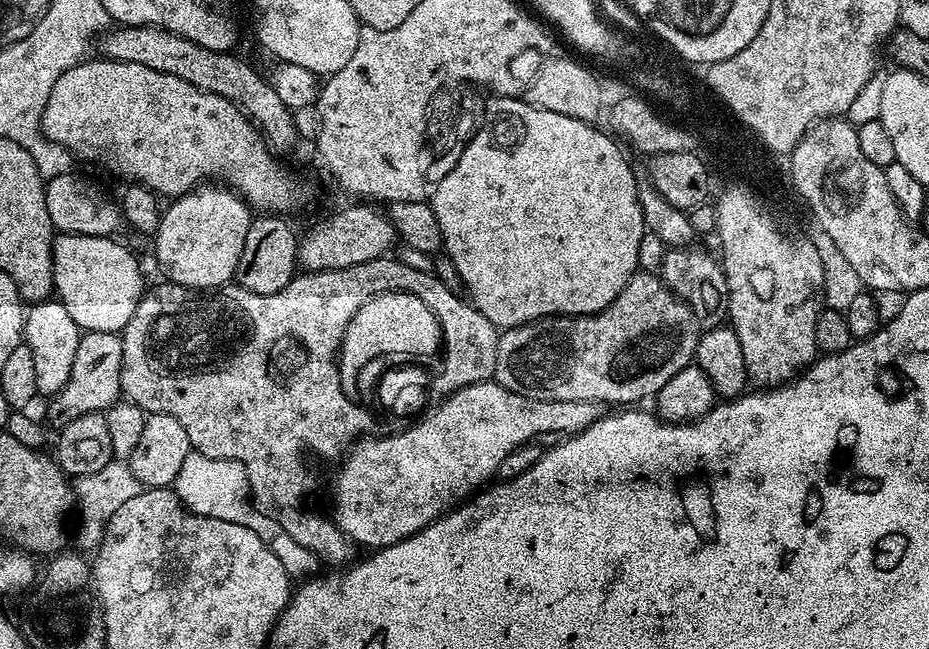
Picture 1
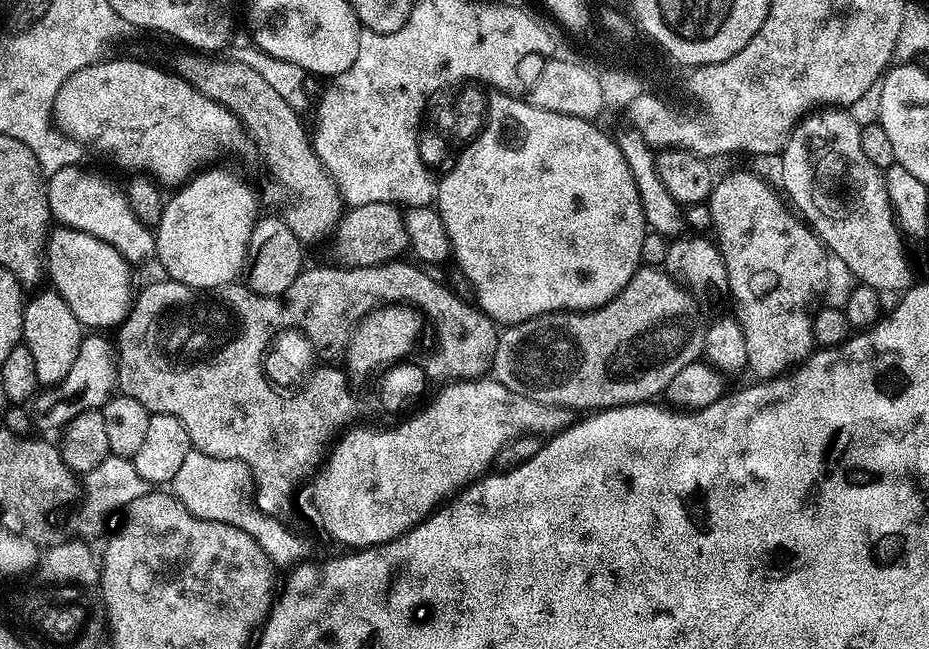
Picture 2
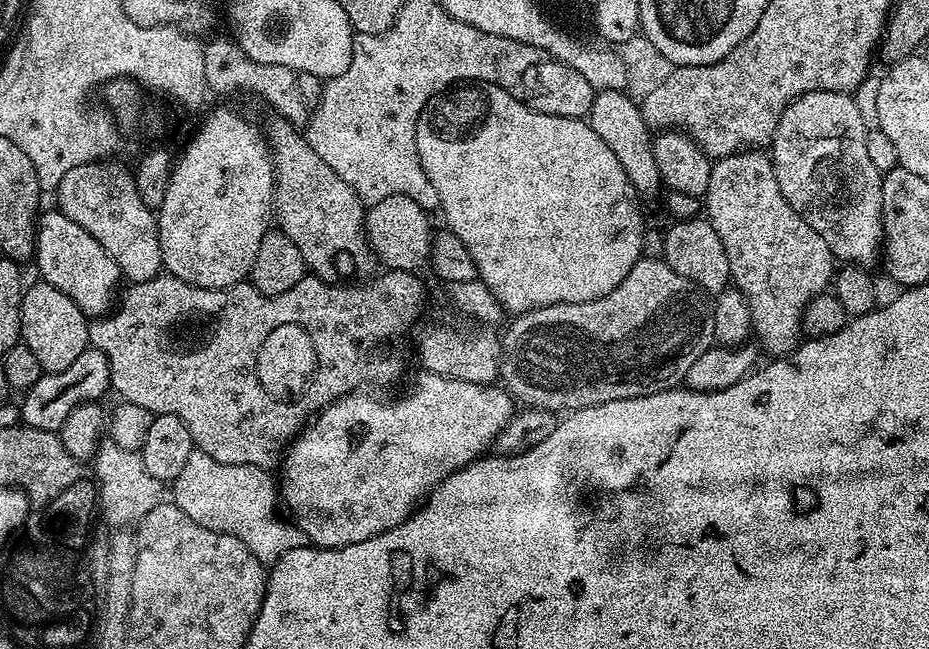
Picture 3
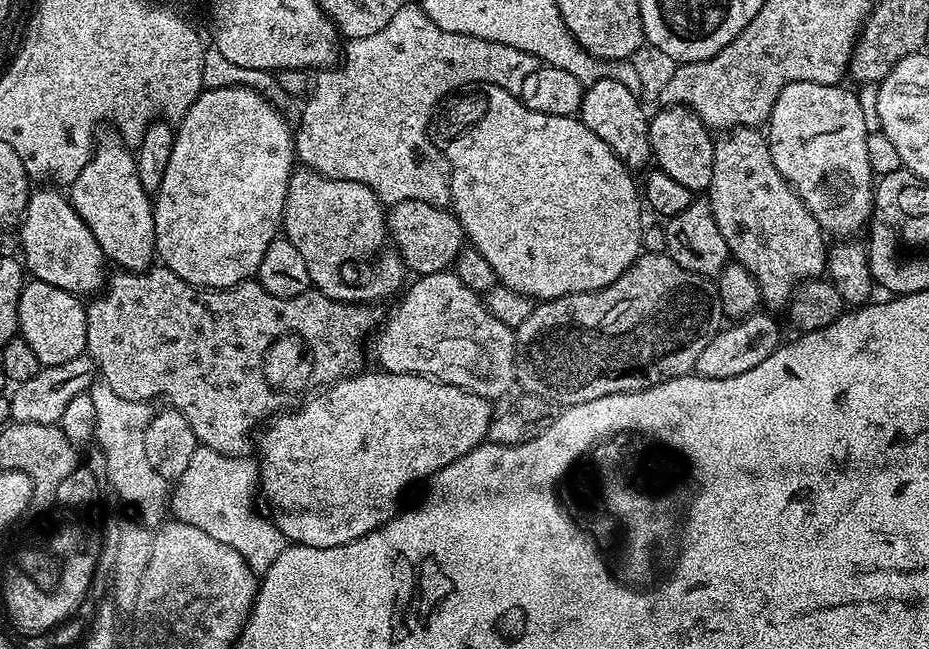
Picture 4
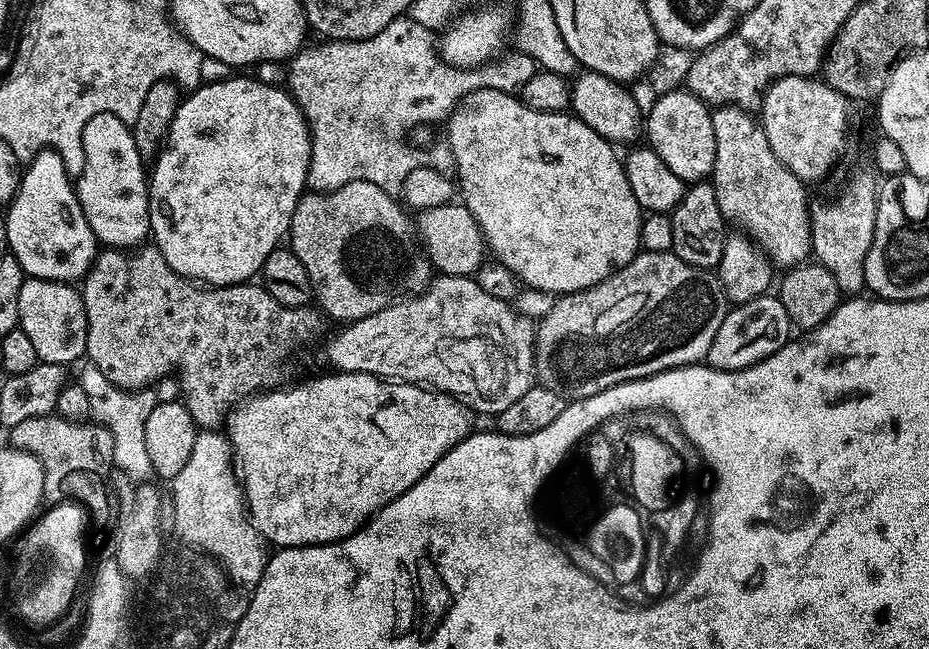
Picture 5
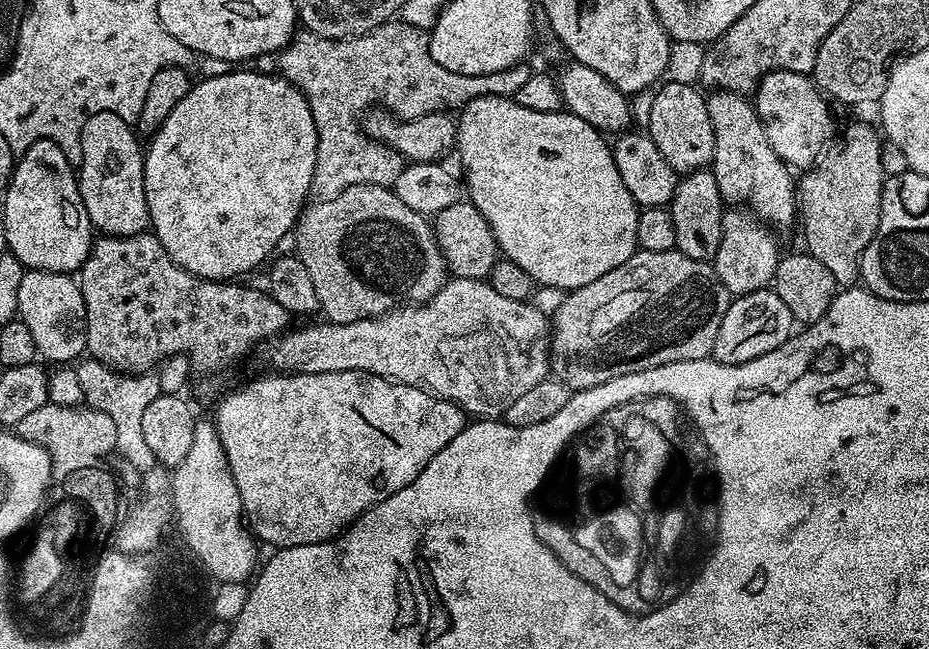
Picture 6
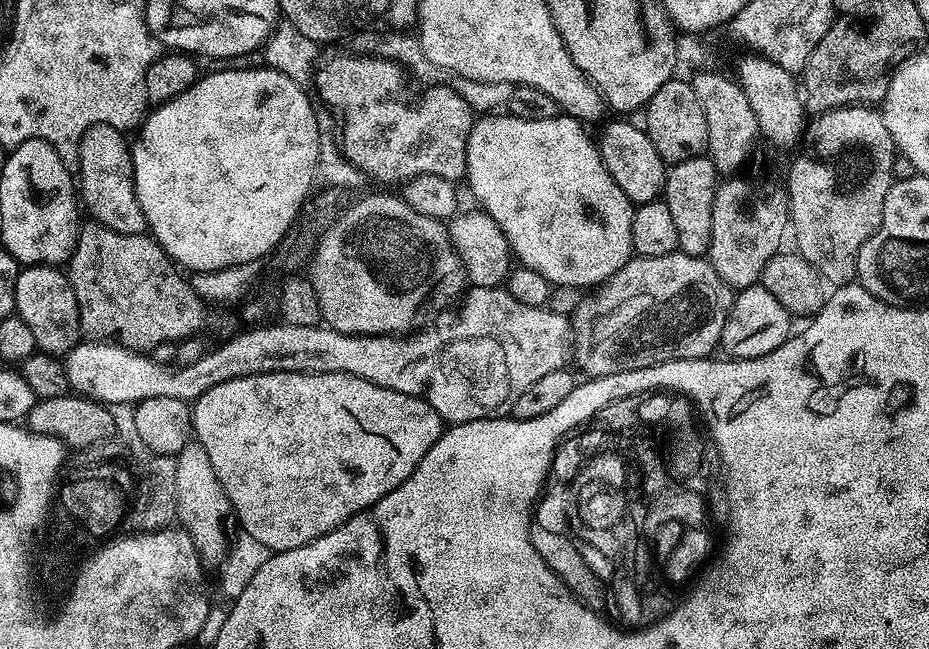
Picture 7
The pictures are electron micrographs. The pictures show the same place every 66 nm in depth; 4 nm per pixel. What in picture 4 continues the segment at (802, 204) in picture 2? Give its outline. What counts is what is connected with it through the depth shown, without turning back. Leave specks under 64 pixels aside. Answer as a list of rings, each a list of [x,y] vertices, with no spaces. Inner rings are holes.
[[[790,82],[778,94],[766,125],[770,158],[774,158],[778,174],[802,198],[821,229],[829,237],[836,236],[832,238],[863,233],[872,219],[874,203],[874,173],[867,154],[869,133],[857,93],[844,87]]]

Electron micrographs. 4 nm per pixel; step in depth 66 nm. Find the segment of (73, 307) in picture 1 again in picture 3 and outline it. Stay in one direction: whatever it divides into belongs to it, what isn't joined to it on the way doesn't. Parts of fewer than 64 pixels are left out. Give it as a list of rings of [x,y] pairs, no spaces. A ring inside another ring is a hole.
[[[59,210],[46,212],[39,217],[36,226],[34,265],[40,271],[39,279],[62,290],[62,294],[74,301],[85,316],[95,318],[105,315],[113,307],[116,283],[122,280],[120,268],[103,246],[77,222],[72,222]]]

